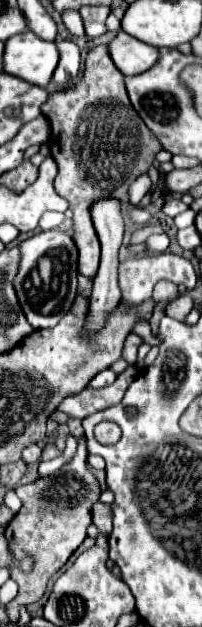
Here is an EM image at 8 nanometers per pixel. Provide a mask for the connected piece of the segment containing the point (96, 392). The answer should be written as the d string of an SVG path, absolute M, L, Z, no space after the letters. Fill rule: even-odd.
M127 369L123 371L113 385L101 387L101 389L93 389L93 387L85 387L79 395L71 395L67 399L61 401L61 405L57 407L57 411L67 413L69 417L77 417L77 419L85 419L87 415L101 411L105 407L117 405L123 399L123 393L127 391L127 387L131 385L131 381L137 377L137 371Z

